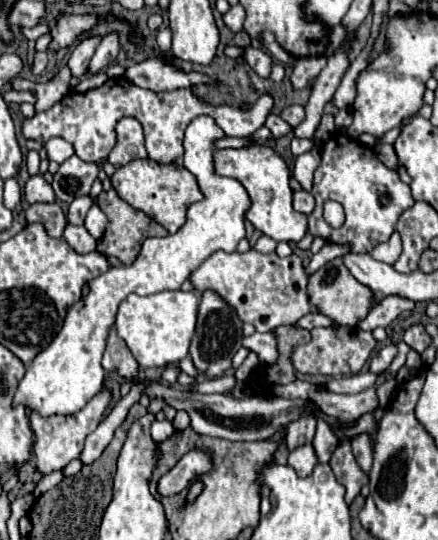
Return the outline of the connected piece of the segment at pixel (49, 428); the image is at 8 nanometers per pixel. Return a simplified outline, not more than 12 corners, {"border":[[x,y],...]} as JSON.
{"border":[[104,388],[78,414],[30,414],[36,470],[78,458],[110,404]]}

